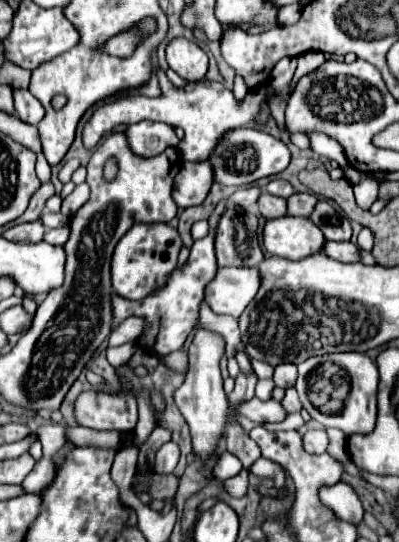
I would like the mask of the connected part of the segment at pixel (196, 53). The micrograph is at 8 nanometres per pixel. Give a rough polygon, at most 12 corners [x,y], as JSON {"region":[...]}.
{"region":[[185,36],[167,44],[167,64],[187,82],[205,78],[207,54]]}

